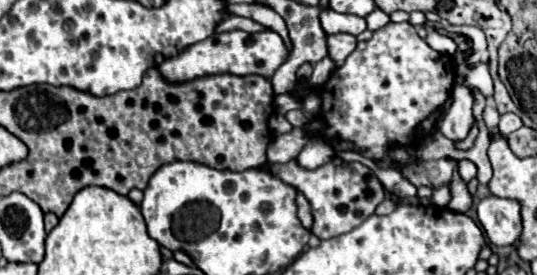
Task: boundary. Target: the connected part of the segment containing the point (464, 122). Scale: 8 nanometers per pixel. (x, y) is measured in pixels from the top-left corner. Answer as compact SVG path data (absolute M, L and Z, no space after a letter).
M456 76L454 88L452 88L452 104L440 124L440 132L450 140L462 140L466 138L474 118L472 118L472 104L474 96L470 88L464 84L462 76Z

